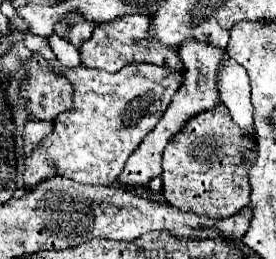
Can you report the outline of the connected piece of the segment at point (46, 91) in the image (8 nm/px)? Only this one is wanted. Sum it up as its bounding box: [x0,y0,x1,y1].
[22,54,74,120]

